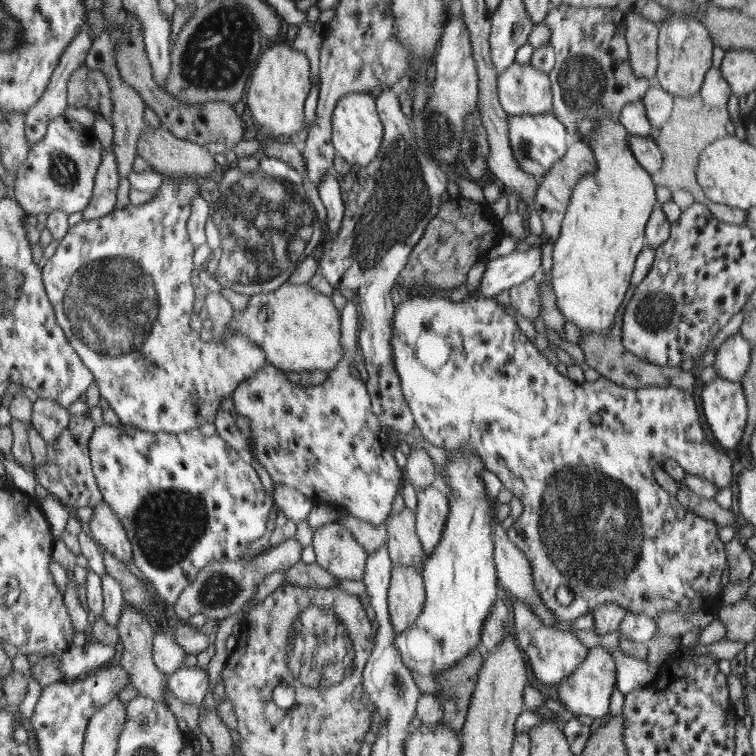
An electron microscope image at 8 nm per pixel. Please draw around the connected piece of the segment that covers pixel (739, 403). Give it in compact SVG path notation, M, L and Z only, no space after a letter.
M712 380L702 387L700 406L720 448L737 449L748 424L747 396L739 382Z

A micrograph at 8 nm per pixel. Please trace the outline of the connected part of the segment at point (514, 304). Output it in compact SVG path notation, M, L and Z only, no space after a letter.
M530 278L510 290L511 311L524 316L534 323L543 313L543 299L540 296L540 284Z

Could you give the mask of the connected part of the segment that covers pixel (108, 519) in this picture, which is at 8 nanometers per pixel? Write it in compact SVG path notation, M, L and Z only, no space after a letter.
M102 500L93 507L92 517L85 528L99 546L111 552L118 560L134 560L134 547L123 528L122 521L106 501Z

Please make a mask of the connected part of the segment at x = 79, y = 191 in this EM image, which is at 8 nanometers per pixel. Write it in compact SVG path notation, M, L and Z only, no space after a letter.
M65 116L53 118L46 134L34 143L27 160L15 173L13 194L27 215L50 214L62 210L67 215L83 212L94 196L95 176L101 166L102 148L92 138L92 128L82 128Z

